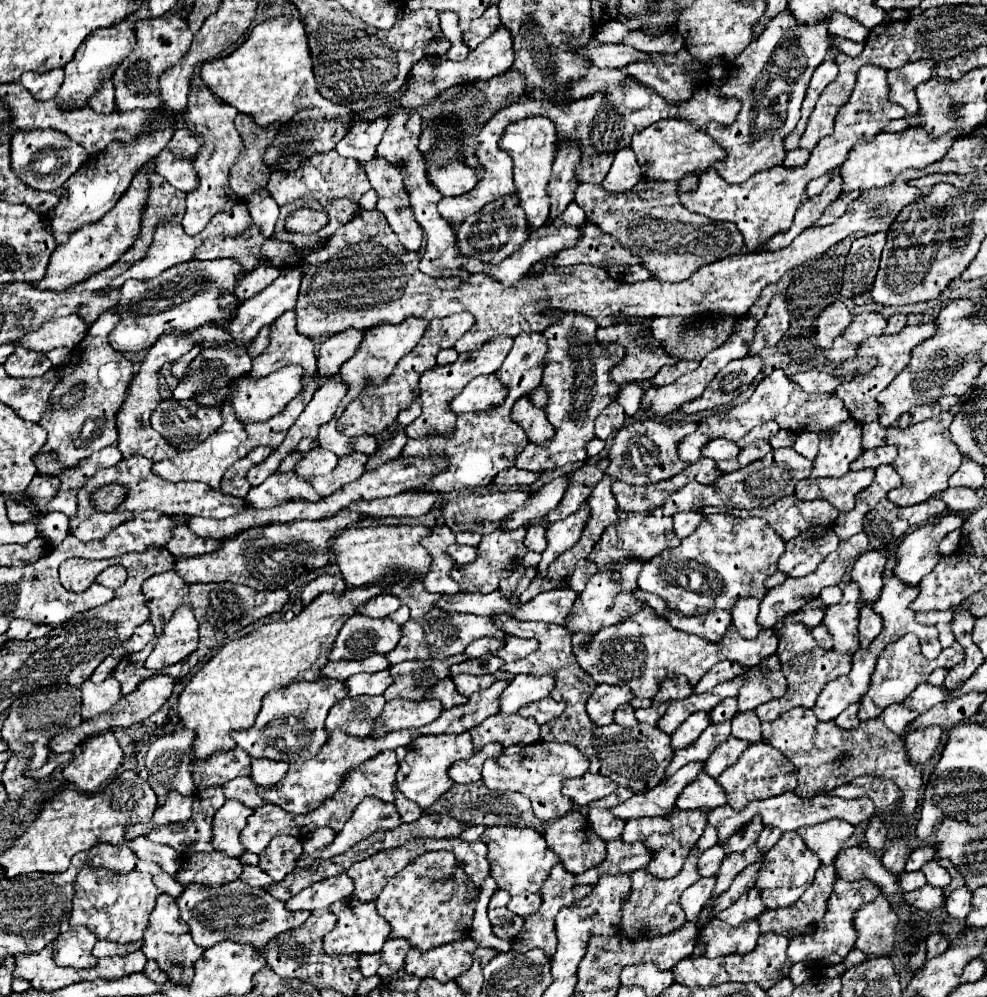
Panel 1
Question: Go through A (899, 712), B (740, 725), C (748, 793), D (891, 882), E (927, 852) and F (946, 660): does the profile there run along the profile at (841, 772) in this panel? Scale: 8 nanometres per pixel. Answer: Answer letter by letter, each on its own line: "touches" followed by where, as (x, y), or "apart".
A: touches (888, 727)
B: touches (760, 732)
C: touches (780, 752)
D: touches (884, 867)
E: touches (906, 861)
F: touches (869, 719)

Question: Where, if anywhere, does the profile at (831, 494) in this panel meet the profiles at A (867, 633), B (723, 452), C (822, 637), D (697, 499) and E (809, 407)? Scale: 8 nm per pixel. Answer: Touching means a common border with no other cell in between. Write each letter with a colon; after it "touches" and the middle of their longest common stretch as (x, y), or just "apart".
A: apart
B: apart
C: apart
D: touches (797, 482)
E: apart

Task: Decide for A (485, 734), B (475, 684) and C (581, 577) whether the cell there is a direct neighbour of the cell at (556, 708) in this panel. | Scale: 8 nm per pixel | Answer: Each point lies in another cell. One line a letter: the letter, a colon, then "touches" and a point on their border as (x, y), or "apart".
A: touches (529, 717)
B: apart
C: apart

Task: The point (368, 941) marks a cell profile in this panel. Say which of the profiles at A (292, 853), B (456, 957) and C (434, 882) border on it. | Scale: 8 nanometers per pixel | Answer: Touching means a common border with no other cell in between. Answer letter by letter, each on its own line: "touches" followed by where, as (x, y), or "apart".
A: apart
B: apart
C: touches (383, 918)

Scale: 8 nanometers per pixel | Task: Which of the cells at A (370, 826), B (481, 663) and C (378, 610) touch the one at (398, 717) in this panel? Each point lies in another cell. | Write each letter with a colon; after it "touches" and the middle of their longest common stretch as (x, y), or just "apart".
A: apart
B: apart
C: apart

